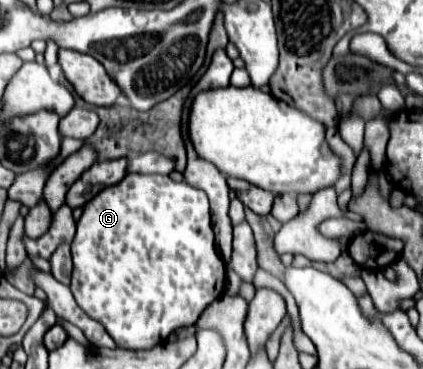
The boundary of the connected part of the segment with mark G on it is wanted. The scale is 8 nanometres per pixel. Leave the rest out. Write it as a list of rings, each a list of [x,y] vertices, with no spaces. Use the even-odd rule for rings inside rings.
[[[127,174],[119,184],[101,190],[83,208],[71,244],[71,292],[77,304],[105,326],[119,348],[143,350],[165,342],[177,328],[193,326],[201,310],[225,288],[225,264],[217,252],[207,194],[163,174]]]

